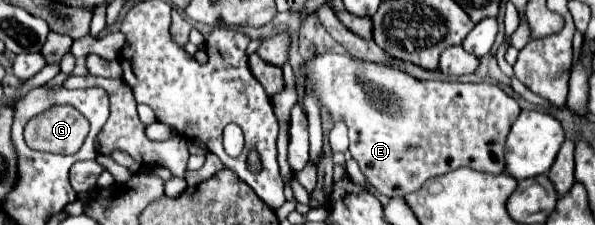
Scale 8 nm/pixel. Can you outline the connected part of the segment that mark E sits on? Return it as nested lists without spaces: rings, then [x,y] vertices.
[[[333,52],[317,54],[305,60],[301,74],[303,78],[311,78],[313,94],[319,100],[319,106],[329,110],[333,122],[343,120],[347,124],[351,156],[357,160],[369,184],[389,198],[415,192],[425,180],[457,170],[461,166],[469,166],[471,170],[489,174],[505,172],[505,138],[509,128],[517,120],[521,108],[499,86],[417,80],[395,68],[365,64],[351,56],[341,56]]]

